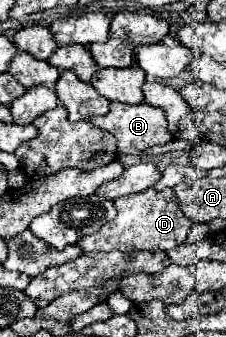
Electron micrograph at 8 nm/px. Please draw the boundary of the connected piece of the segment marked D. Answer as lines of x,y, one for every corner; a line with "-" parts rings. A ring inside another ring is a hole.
146,190
142,194
130,194
124,198
116,198
116,218
104,224
98,232
92,236
86,236
78,244
82,246
84,252
110,252
110,250
120,250
120,252
138,252
138,250
170,250
176,248
176,244
182,244
192,228
190,218
182,212
178,206
178,200
174,196
174,190

